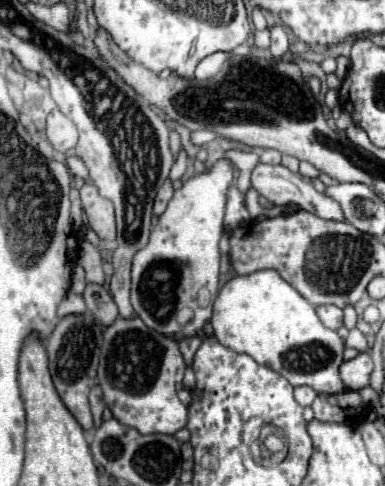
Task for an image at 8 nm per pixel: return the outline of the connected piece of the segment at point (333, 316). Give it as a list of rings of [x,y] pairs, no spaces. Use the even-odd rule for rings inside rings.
[[[320,305],[316,307],[316,313],[328,329],[338,329],[342,325],[342,309],[336,305]]]

